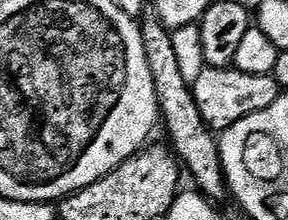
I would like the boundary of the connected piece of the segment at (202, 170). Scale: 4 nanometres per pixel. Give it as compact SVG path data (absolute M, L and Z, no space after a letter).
M147 16L141 22L141 37L145 44L147 71L153 76L155 101L161 113L162 129L167 129L169 145L179 159L182 169L191 173L195 181L194 189L212 203L228 201L227 178L223 174L223 161L219 151L219 143L210 126L205 124L201 116L201 108L197 108L197 100L192 83L185 80L177 60L176 49L173 48L172 31L158 17Z

